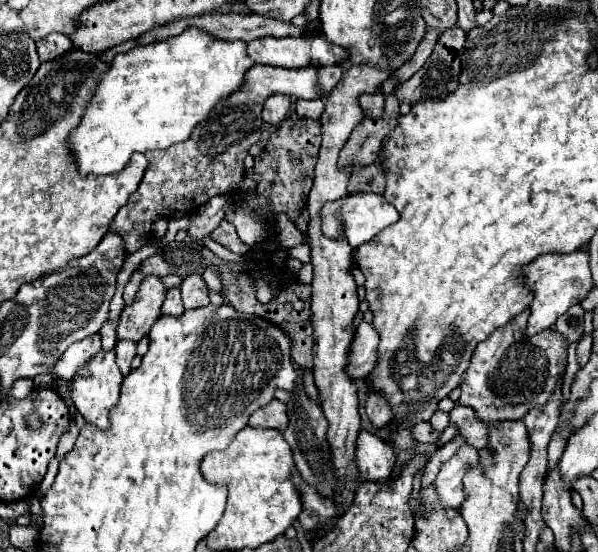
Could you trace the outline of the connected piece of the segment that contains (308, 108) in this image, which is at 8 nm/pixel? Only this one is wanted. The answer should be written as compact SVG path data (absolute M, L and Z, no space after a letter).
M297 101L297 115L299 117L321 117L325 101Z

